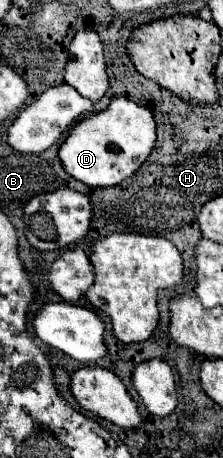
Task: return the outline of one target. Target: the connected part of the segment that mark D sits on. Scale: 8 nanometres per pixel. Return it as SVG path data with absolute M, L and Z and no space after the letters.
M114 98L106 110L84 118L70 130L68 138L58 148L58 158L74 180L92 188L104 188L116 186L132 176L150 154L154 142L156 122L150 108L138 106L128 98Z

